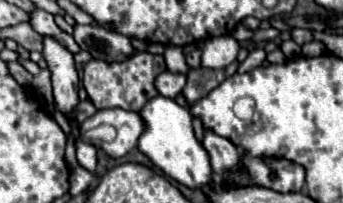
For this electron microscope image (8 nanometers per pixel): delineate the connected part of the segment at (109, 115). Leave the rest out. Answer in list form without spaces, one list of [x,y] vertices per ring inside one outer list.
[[[122,108],[98,110],[92,118],[84,122],[82,128],[96,128],[100,124],[110,124],[118,130],[118,136],[114,142],[110,142],[108,146],[100,146],[112,158],[120,158],[126,152],[130,152],[138,144],[138,138],[142,136],[142,132],[146,130],[146,124],[142,124],[142,116],[138,112],[122,110]]]

